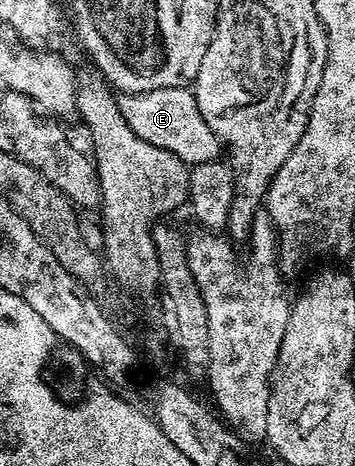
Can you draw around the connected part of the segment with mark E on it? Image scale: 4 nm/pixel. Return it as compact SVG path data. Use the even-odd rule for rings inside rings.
M188 86L174 88L154 88L154 92L141 94L120 94L120 114L126 124L138 136L154 148L178 156L186 164L214 162L221 157L222 143L220 137L202 120L198 112L196 95Z

